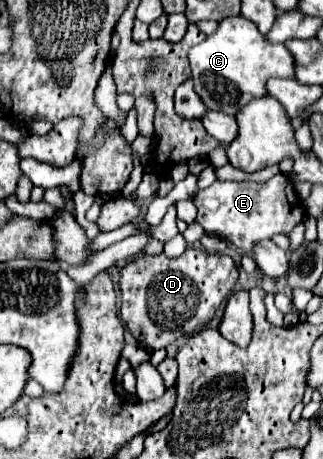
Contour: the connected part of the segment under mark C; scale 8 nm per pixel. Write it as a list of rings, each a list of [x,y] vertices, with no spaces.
[[[232,16],[218,22],[214,34],[206,36],[204,42],[192,46],[188,52],[194,90],[208,110],[218,110],[234,116],[252,98],[266,96],[266,80],[272,76],[292,78],[294,58],[284,44],[272,44],[262,36],[252,22],[244,16]]]

